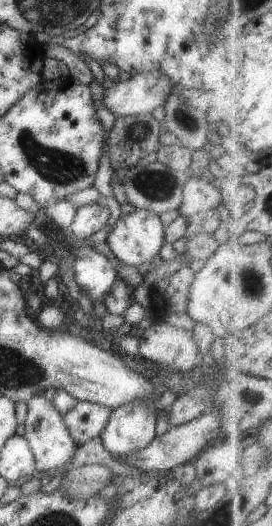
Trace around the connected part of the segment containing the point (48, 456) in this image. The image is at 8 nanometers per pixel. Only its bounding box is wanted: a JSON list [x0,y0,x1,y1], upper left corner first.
[23,394,76,472]

